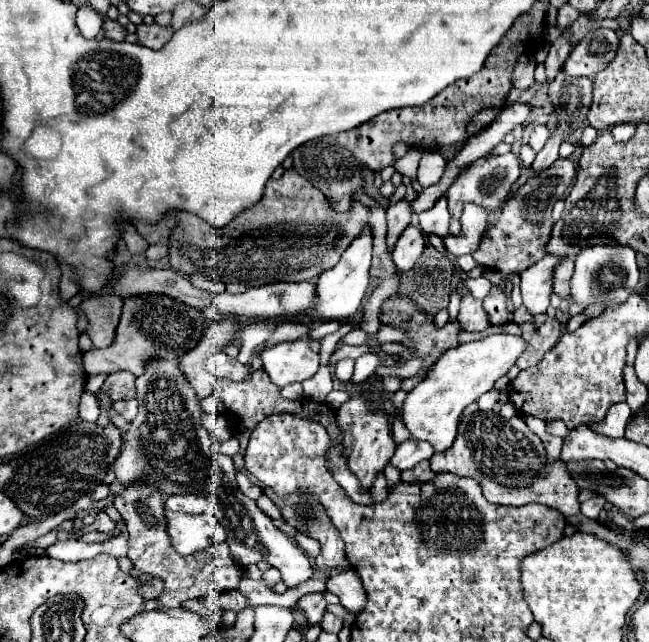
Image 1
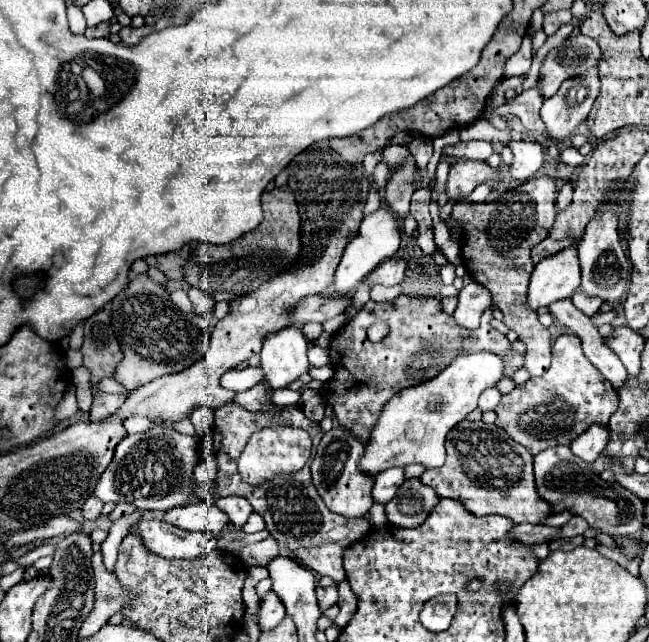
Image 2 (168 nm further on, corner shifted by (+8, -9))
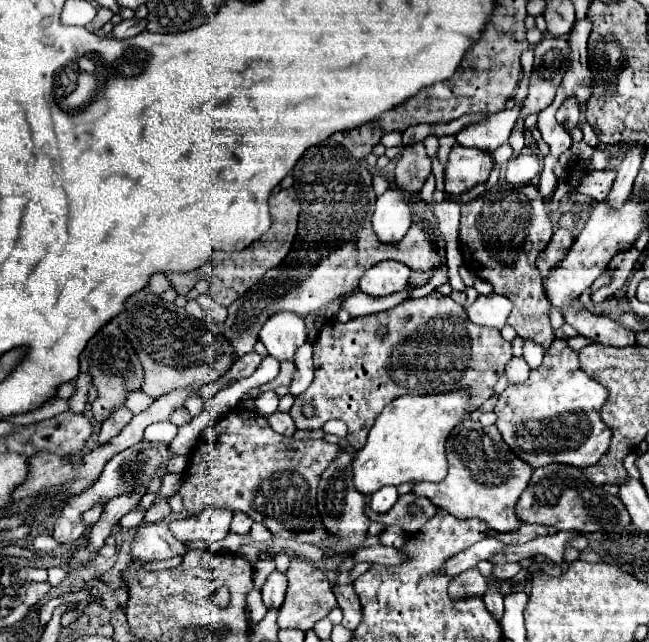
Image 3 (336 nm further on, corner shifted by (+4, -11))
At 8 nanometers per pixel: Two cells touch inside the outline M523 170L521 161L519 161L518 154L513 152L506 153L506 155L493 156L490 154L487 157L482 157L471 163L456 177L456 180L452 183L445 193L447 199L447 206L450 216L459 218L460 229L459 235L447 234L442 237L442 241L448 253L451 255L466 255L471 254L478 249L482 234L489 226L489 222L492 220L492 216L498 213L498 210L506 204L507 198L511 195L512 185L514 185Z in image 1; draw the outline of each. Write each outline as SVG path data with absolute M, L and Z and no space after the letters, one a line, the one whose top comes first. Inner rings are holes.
M513 152L506 155L482 157L471 163L456 177L445 193L450 216L460 218L462 209L468 202L485 207L488 214L494 216L506 204L514 185L523 170L518 154Z
M468 202L463 206L459 220L462 225L460 234L447 234L442 237L443 244L451 255L460 256L474 253L478 249L482 234L492 220L492 215L488 214L485 207Z

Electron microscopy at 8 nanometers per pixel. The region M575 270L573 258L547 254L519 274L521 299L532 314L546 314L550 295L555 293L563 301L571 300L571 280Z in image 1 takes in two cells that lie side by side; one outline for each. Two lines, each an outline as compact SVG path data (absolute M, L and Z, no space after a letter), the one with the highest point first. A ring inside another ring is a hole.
M547 254L519 274L521 299L530 313L546 314L553 293L553 270L562 261L562 256Z
M563 258L563 261L553 270L553 293L565 302L571 300L571 280L574 270L573 258Z

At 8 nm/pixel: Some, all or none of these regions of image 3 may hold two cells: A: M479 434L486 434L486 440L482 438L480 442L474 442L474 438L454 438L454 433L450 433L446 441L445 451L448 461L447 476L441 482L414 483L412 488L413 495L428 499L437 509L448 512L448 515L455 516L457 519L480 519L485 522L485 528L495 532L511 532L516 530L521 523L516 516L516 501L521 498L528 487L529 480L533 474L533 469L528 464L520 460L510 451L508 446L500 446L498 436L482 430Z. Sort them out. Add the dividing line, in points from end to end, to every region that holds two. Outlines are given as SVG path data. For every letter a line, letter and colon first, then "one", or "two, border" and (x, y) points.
A: one

